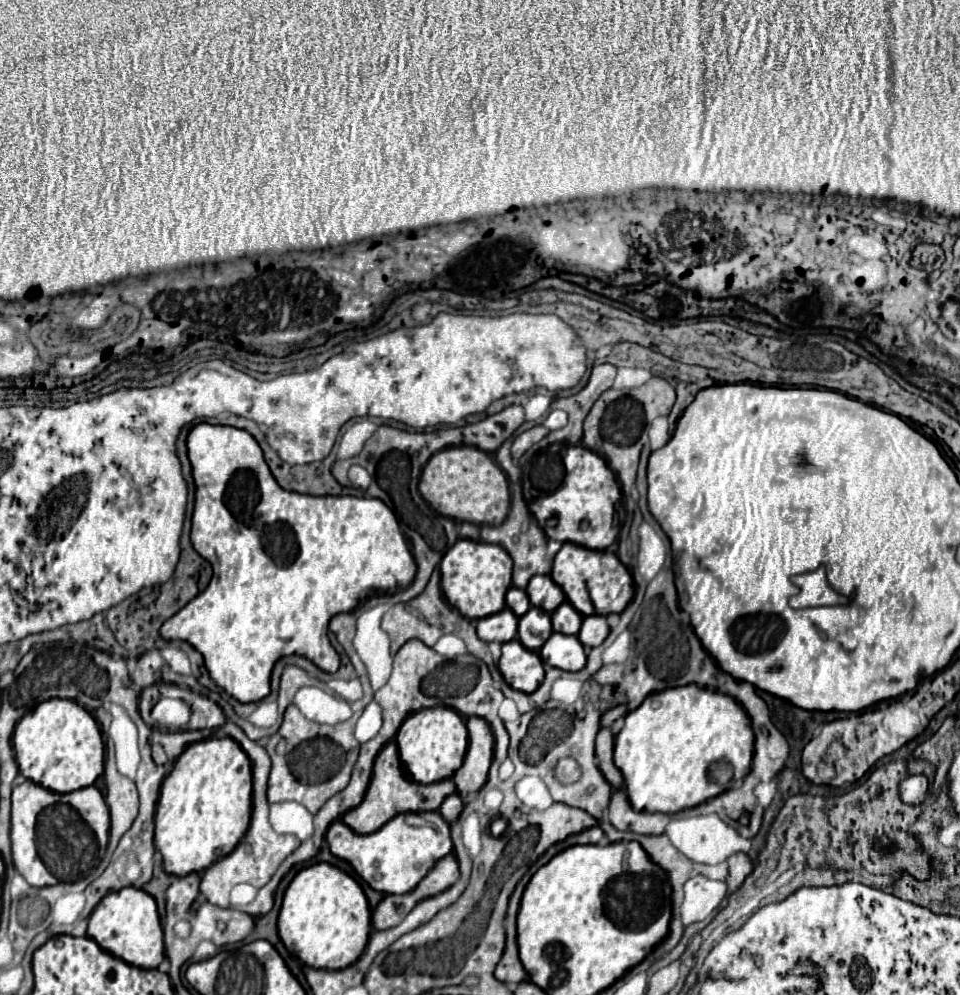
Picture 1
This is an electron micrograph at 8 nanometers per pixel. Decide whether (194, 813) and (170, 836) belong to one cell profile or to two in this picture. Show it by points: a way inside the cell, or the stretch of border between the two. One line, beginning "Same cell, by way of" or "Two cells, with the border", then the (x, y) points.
Same cell, by way of (184, 824)

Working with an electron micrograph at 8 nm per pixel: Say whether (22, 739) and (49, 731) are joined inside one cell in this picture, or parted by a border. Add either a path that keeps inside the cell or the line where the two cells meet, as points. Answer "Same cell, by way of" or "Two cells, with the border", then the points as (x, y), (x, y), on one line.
Same cell, by way of (36, 746)

